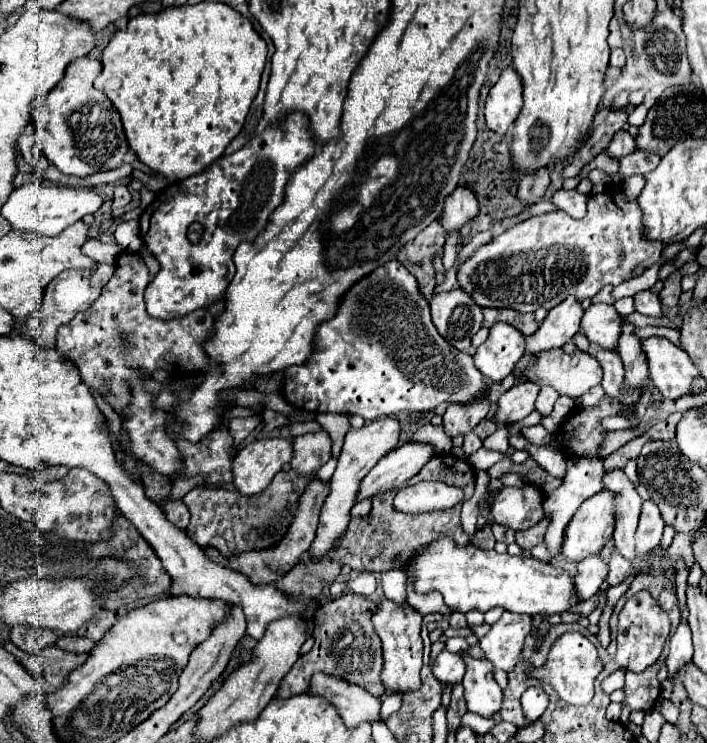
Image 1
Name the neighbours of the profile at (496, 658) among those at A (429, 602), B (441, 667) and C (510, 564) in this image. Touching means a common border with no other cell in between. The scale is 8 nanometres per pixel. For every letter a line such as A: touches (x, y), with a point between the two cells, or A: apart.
A: apart
B: apart
C: touches (519, 613)

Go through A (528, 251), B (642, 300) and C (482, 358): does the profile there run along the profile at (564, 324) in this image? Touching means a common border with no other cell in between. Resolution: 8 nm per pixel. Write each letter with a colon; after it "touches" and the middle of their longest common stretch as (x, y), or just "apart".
A: touches (564, 299)
B: apart
C: touches (526, 345)

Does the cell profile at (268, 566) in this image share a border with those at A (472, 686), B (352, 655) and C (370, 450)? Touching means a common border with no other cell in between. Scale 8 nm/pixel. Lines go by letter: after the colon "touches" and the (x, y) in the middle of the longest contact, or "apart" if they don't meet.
A: apart
B: apart
C: touches (319, 514)

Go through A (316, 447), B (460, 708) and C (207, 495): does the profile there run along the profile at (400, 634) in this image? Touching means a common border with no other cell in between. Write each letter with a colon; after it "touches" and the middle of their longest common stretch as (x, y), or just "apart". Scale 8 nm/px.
A: apart
B: apart
C: apart

